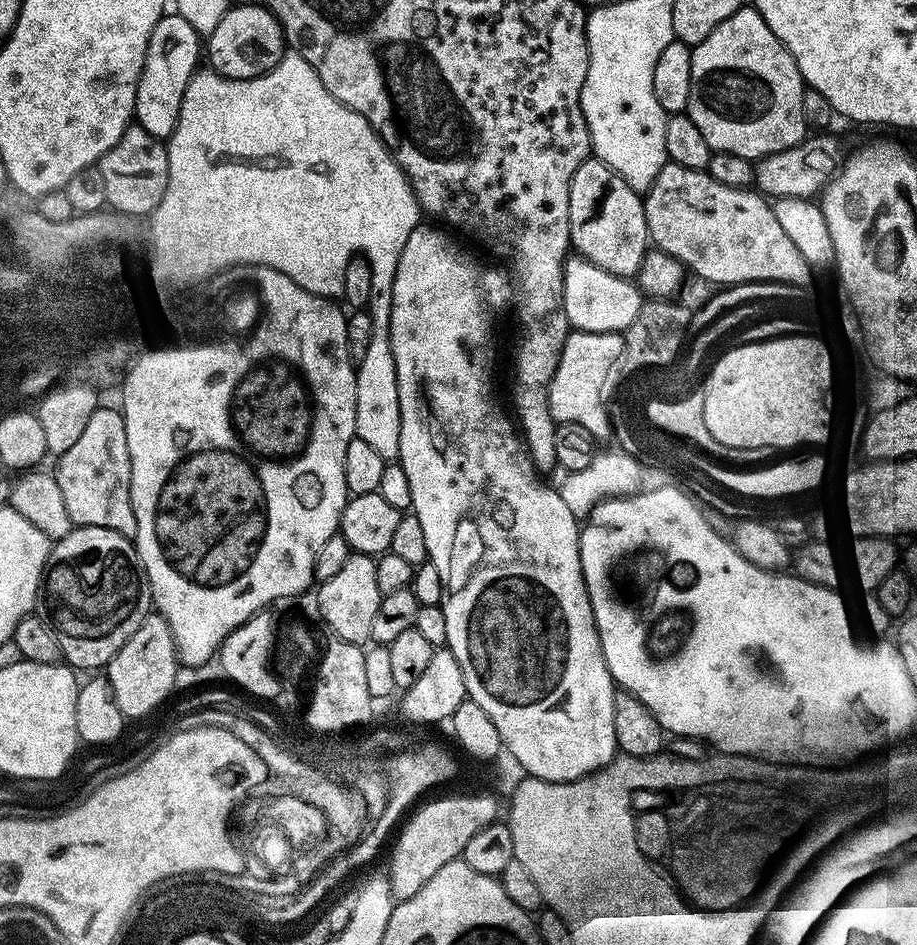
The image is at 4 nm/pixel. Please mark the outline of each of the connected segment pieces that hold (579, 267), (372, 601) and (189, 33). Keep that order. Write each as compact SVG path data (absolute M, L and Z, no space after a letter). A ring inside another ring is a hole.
M575 254L564 262L564 309L569 325L582 332L623 333L634 318L642 303L642 293L631 279L615 276L594 262Z
M349 554L346 562L342 562L342 568L319 587L316 592L316 604L320 607L319 619L328 631L346 642L363 645L370 637L370 625L382 595L378 590L378 576L373 557Z
M179 14L161 16L150 34L136 86L134 120L142 126L142 130L146 130L146 134L156 136L161 142L167 141L176 125L184 91L198 68L196 63L200 60L200 43L201 37L190 26L190 22Z

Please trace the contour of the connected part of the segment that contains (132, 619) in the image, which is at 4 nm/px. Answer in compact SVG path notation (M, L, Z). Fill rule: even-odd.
M73 526L62 539L51 545L48 561L44 564L42 577L42 596L48 601L44 604L42 616L56 633L61 657L73 669L103 669L122 650L125 640L140 625L140 588L142 592L142 572L134 566L136 549L133 541L114 530L102 526Z

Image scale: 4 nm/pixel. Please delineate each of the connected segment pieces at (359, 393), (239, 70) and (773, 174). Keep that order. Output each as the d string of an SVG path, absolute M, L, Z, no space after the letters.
M373 298L369 300L367 313L372 317L372 333L370 342L366 346L366 354L355 365L356 369L356 436L363 438L373 450L378 450L380 457L385 462L392 462L400 454L400 407L398 406L398 382L394 370L394 354L390 350L388 341L388 327L390 326L390 314L383 307L380 309L381 301Z
M258 2L229 7L227 14L214 26L212 35L207 37L208 60L211 71L230 80L249 80L268 72L284 57L286 41L284 31L276 16L269 8Z
M816 134L811 138L805 138L800 143L795 144L793 148L782 150L778 154L770 154L763 160L755 161L754 169L756 172L755 187L759 189L765 197L768 198L800 198L806 200L809 198L819 197L825 183L836 175L841 163L842 152L840 156L840 144L832 134Z

